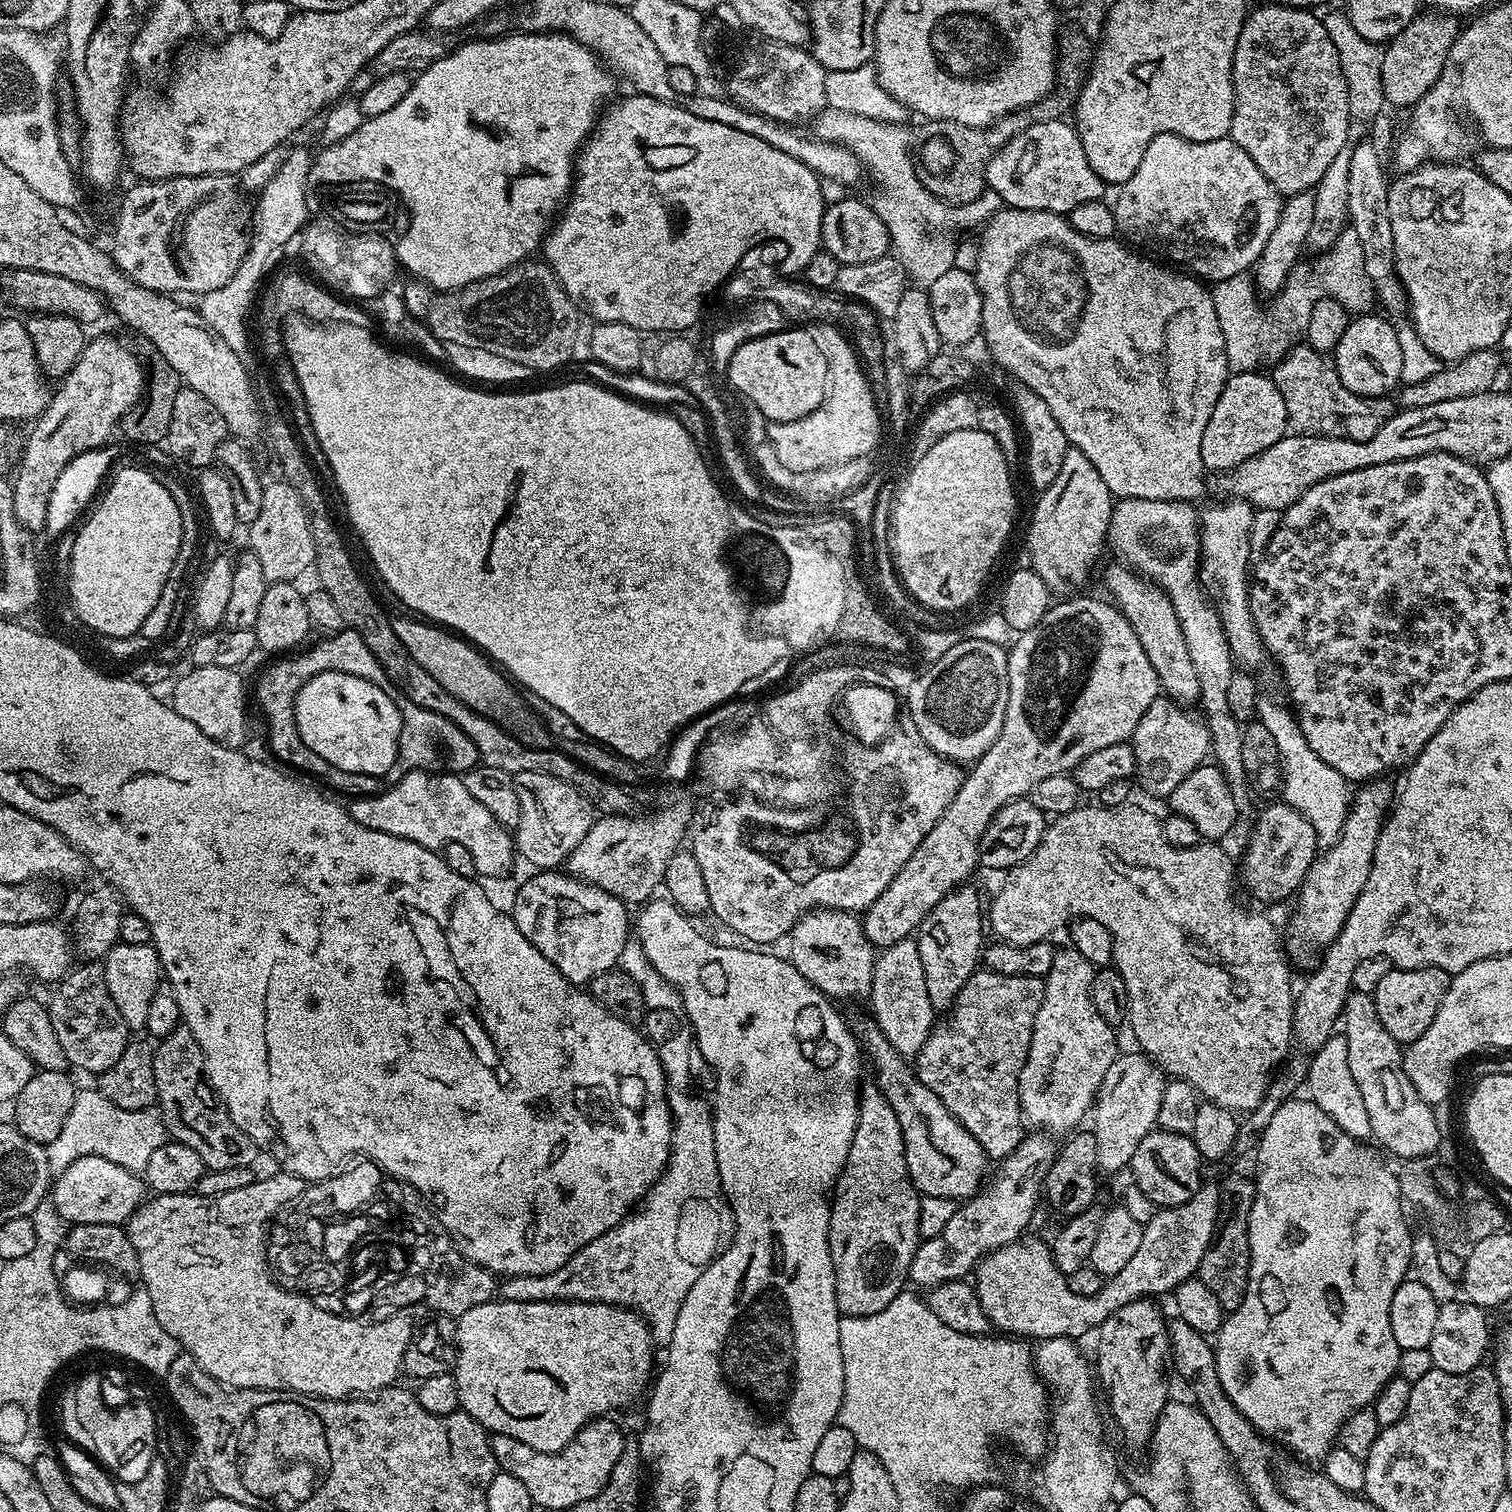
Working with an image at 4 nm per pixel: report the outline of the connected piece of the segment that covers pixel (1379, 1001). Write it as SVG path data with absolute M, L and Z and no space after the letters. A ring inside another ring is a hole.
M1393 967L1386 978L1382 978L1378 990L1374 993L1378 1018L1382 1018L1382 1026L1390 1030L1390 1034L1401 1042L1417 1040L1434 1022L1434 1014L1438 1014L1438 1006L1442 1006L1442 998L1446 998L1446 990L1450 983L1450 973L1441 968L1398 968Z

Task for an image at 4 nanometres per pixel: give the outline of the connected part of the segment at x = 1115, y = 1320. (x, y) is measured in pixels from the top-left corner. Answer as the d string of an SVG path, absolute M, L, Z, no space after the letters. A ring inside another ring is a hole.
M1145 1298L1135 1300L1110 1314L1106 1322L1102 1322L1098 1329L1100 1345L1096 1348L1095 1369L1100 1370L1100 1380L1108 1391L1108 1408L1120 1427L1120 1432L1130 1444L1144 1445L1151 1441L1152 1431L1156 1428L1156 1420L1161 1410L1169 1403L1168 1372L1170 1376L1170 1361L1172 1358L1172 1343L1168 1340L1168 1320L1160 1313L1159 1303Z

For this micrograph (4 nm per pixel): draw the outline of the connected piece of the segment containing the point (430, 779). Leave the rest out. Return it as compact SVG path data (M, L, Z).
M411 770L405 771L404 774L405 776L393 788L388 788L385 792L377 791L371 796L351 801L350 811L359 824L370 830L378 830L391 836L413 840L433 850L440 850L446 843L462 842L474 856L474 866L481 877L483 875L504 876L511 870L512 859L517 859L518 856L514 847L513 833L500 824L498 818L486 806L478 802L474 795L470 794L459 775Z

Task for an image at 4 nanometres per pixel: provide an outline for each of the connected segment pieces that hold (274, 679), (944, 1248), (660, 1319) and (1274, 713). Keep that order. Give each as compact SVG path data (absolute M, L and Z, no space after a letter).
M345 627L341 631L333 631L324 637L326 637L325 640L318 641L313 648L305 647L295 654L273 659L276 661L256 680L254 704L255 707L256 704L260 707L260 712L264 715L264 724L268 727L268 744L272 747L273 754L277 756L275 759L281 765L288 764L284 766L292 770L295 770L299 764L304 764L304 750L307 747L306 742L302 742L302 734L298 734L296 725L296 692L302 686L306 686L306 682L310 682L310 678L323 672L350 672L361 676L366 682L378 686L378 690L384 691L388 688L387 692L392 692L392 687L394 687L394 682L390 682L390 678L386 678L386 670L382 670L382 666L378 666L378 658L374 658L374 654L370 654L370 646L366 646L366 642L362 642L360 632Z
M1025 1135L1017 1148L1010 1155L1004 1157L1002 1163L997 1167L1001 1168L997 1170L996 1177L993 1180L991 1177L975 1196L968 1197L956 1208L953 1217L950 1218L949 1225L943 1230L940 1238L925 1240L917 1248L909 1272L909 1279L913 1285L916 1283L922 1288L929 1288L940 1285L942 1282L963 1279L975 1269L981 1257L994 1249L1019 1239L1027 1231L1025 1228L1036 1212L1036 1203L1042 1200L1044 1179L1048 1176L1050 1166L1056 1161L1058 1151L1057 1141L1052 1141L1055 1139L1051 1135L1032 1135L1036 1136Z
M680 1088L669 1090L666 1103L674 1121L672 1154L668 1158L668 1167L644 1197L642 1207L625 1216L617 1228L611 1228L609 1232L587 1244L556 1272L529 1280L512 1278L501 1283L498 1288L499 1299L518 1302L582 1300L624 1305L640 1313L657 1345L664 1346L671 1341L678 1310L682 1310L682 1302L686 1302L690 1286L694 1286L694 1282L698 1282L698 1278L702 1278L702 1274L712 1265L726 1234L736 1231L736 1221L732 1218L732 1209L729 1208L728 1201L724 1198L724 1188L720 1185L718 1158L714 1146L713 1109L709 1105L707 1108L698 1097L691 1096Z
M1261 694L1256 700L1258 723L1270 730L1270 735L1278 746L1280 765L1284 768L1283 803L1298 810L1298 814L1302 814L1302 818L1306 818L1306 822L1314 826L1317 849L1332 848L1334 842L1338 842L1342 826L1346 822L1350 803L1349 781L1345 780L1342 774L1338 774L1338 770L1326 766L1326 762L1322 762L1322 758L1318 758L1314 750L1310 750L1293 713L1285 708L1276 708L1275 702L1268 694Z

